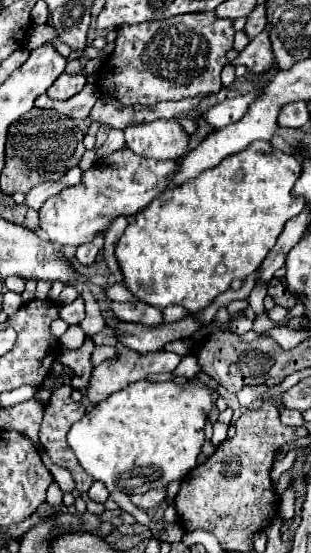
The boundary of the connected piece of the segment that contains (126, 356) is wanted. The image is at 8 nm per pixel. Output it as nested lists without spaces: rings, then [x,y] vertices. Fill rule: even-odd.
[[[121,346],[119,348],[119,358],[105,360],[99,366],[93,368],[89,386],[85,390],[85,400],[89,404],[99,404],[99,402],[107,400],[113,392],[123,390],[127,384],[143,380],[147,374],[153,374],[153,372],[173,372],[177,368],[179,360],[181,360],[181,356],[177,356],[175,352],[167,352],[167,350],[161,350],[161,352],[155,352],[155,354],[139,354],[139,352],[135,352],[135,350],[127,348],[127,346]]]

